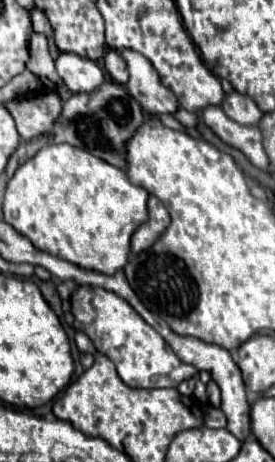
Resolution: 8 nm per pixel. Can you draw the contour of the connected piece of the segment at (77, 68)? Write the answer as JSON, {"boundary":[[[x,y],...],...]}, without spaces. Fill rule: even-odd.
{"boundary":[[[63,52],[55,60],[55,66],[57,66],[57,74],[61,76],[63,84],[71,92],[91,92],[105,80],[97,62],[89,58],[81,58],[77,54]]]}

